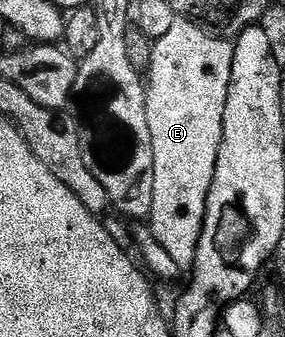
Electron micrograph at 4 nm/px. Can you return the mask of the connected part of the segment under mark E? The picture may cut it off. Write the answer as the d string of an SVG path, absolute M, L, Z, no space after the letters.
M177 16L176 22L170 26L169 33L162 35L162 39L151 42L150 48L152 48L152 58L148 61L148 77L146 73L146 123L150 123L150 139L154 143L154 203L152 204L150 226L158 243L166 249L167 254L180 265L181 270L188 271L196 264L198 243L206 215L206 203L218 163L218 151L222 147L222 123L224 122L226 99L230 91L230 71L234 67L234 44L231 40L208 33L201 25L195 25L186 17Z

